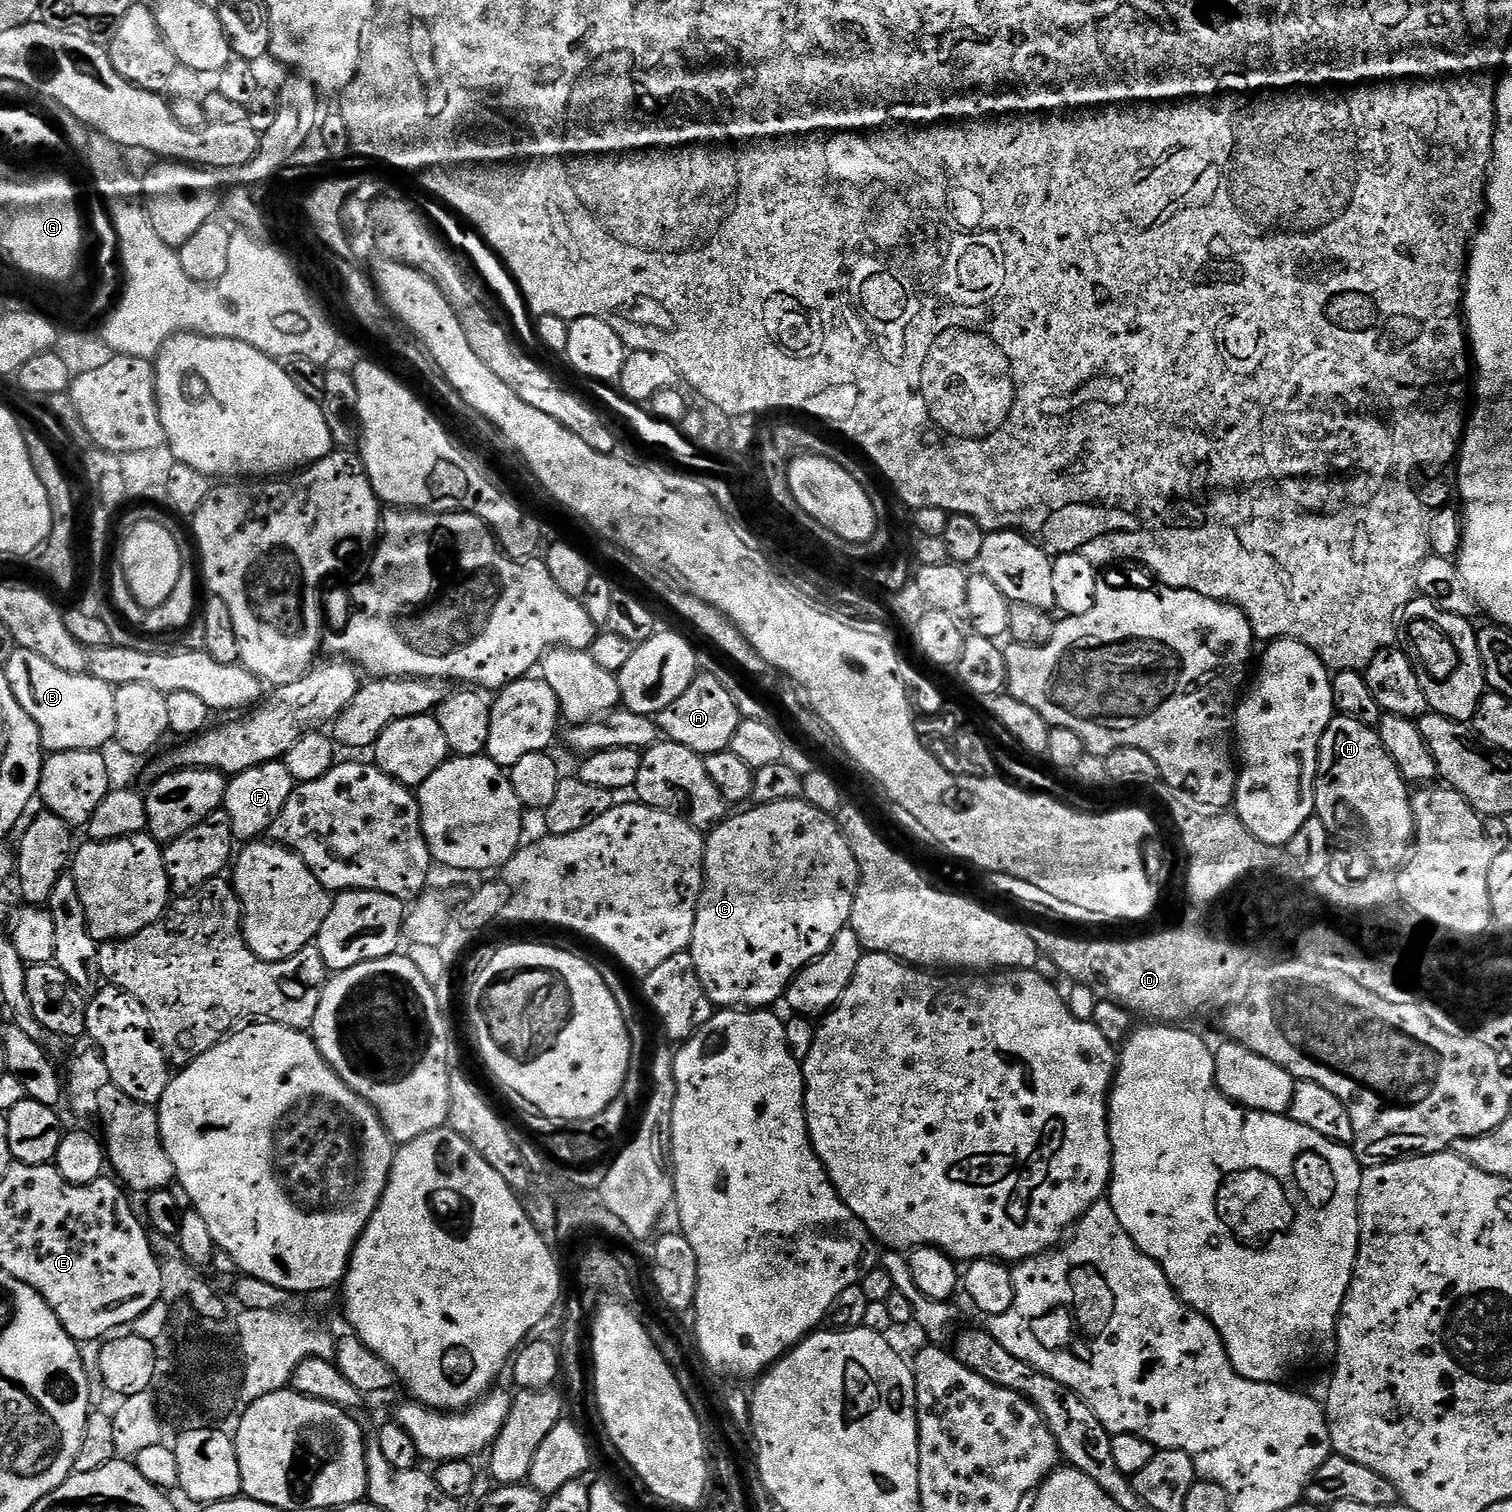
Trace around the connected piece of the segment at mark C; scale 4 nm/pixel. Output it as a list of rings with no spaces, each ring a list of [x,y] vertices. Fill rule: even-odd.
[[[787,800],[773,804],[756,804],[749,812],[740,812],[737,816],[729,815],[707,833],[704,846],[704,893],[700,896],[700,905],[696,907],[696,921],[690,951],[694,966],[698,966],[698,978],[706,986],[706,994],[713,1005],[721,1009],[738,1008],[741,1010],[764,1010],[776,999],[788,991],[788,984],[812,960],[817,960],[838,938],[838,930],[849,927],[852,918],[852,907],[856,892],[860,888],[860,867],[840,831],[837,821],[827,812],[820,812],[807,800]]]

